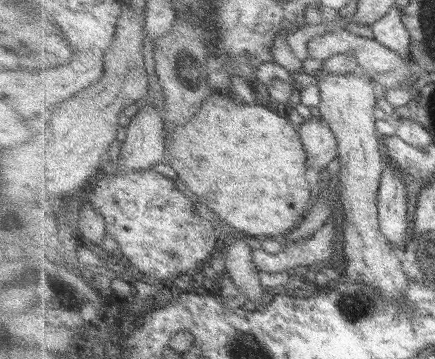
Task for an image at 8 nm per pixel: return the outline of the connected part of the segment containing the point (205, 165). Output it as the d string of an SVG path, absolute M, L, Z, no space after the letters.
M214 90L212 97L202 105L198 110L197 116L192 118L186 124L176 126L174 130L168 130L166 136L168 144L167 162L173 166L178 173L179 184L187 189L197 200L203 201L207 206L210 206L226 224L229 224L233 229L244 234L246 237L257 237L260 240L265 238L281 239L296 230L300 226L300 221L303 222L305 215L311 211L311 202L313 202L313 190L309 186L307 172L309 172L309 153L305 148L304 140L300 135L298 126L289 120L287 116L281 116L273 110L269 110L264 102L256 105L241 104L235 101L235 97L227 91Z

